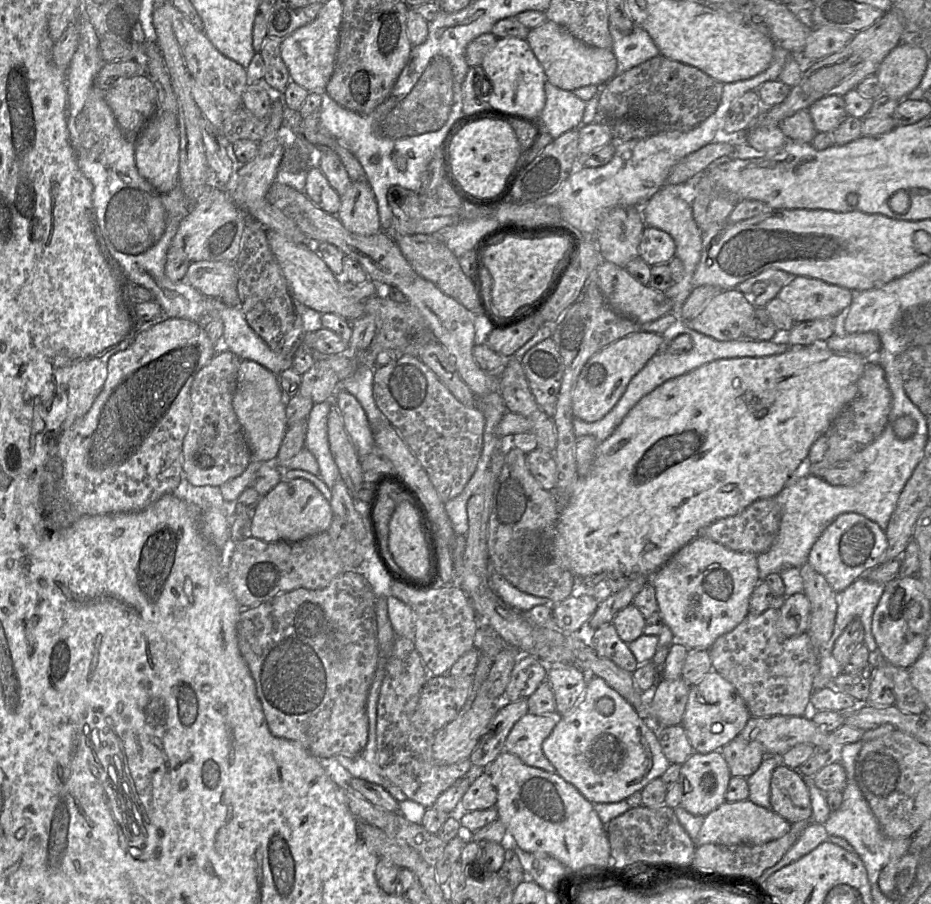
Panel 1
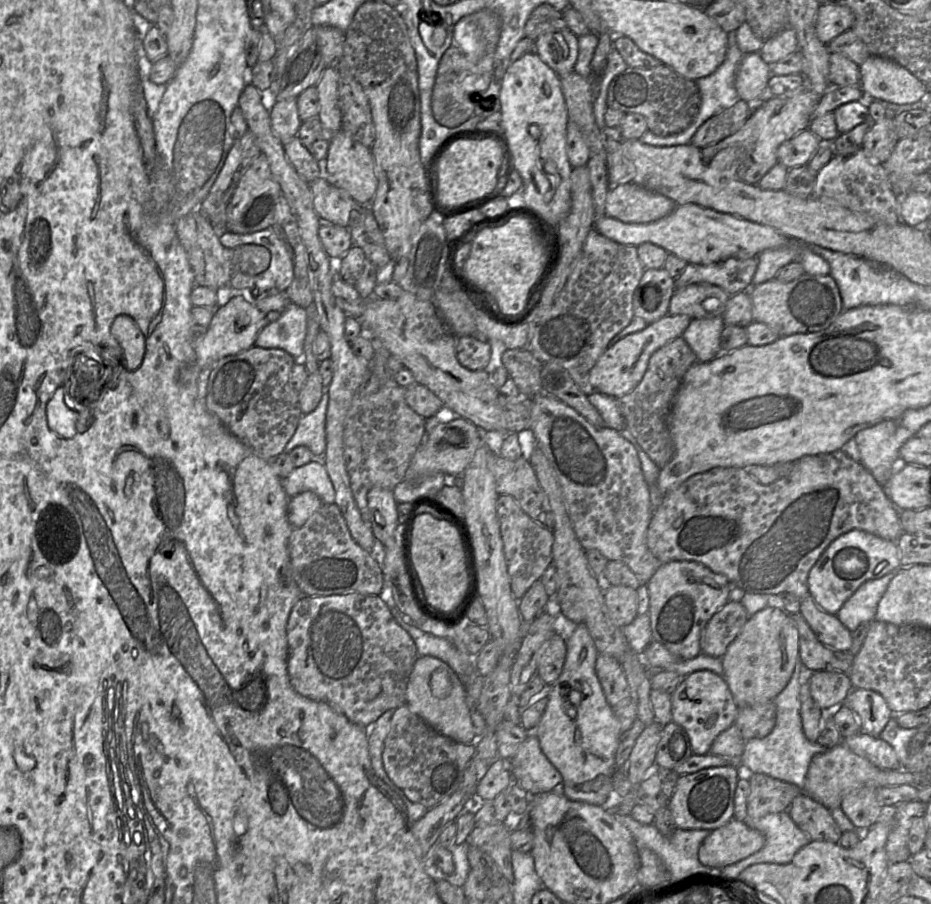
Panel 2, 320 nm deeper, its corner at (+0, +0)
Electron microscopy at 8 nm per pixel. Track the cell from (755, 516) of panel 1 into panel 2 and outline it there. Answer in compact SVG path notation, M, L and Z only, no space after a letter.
M844 450L828 454L803 456L793 462L793 470L789 476L781 477L775 482L764 485L758 482L743 468L716 467L709 471L691 476L677 489L664 494L661 505L655 509L647 531L647 545L652 554L663 564L672 561L698 561L705 564L714 572L725 575L733 586L737 586L746 593L782 594L791 593L799 599L810 595L808 578L810 571L817 561L838 537L854 530L871 533L882 539L896 541L904 533L901 525L899 510L886 495L884 488L875 480L872 474L860 463L853 460Z

